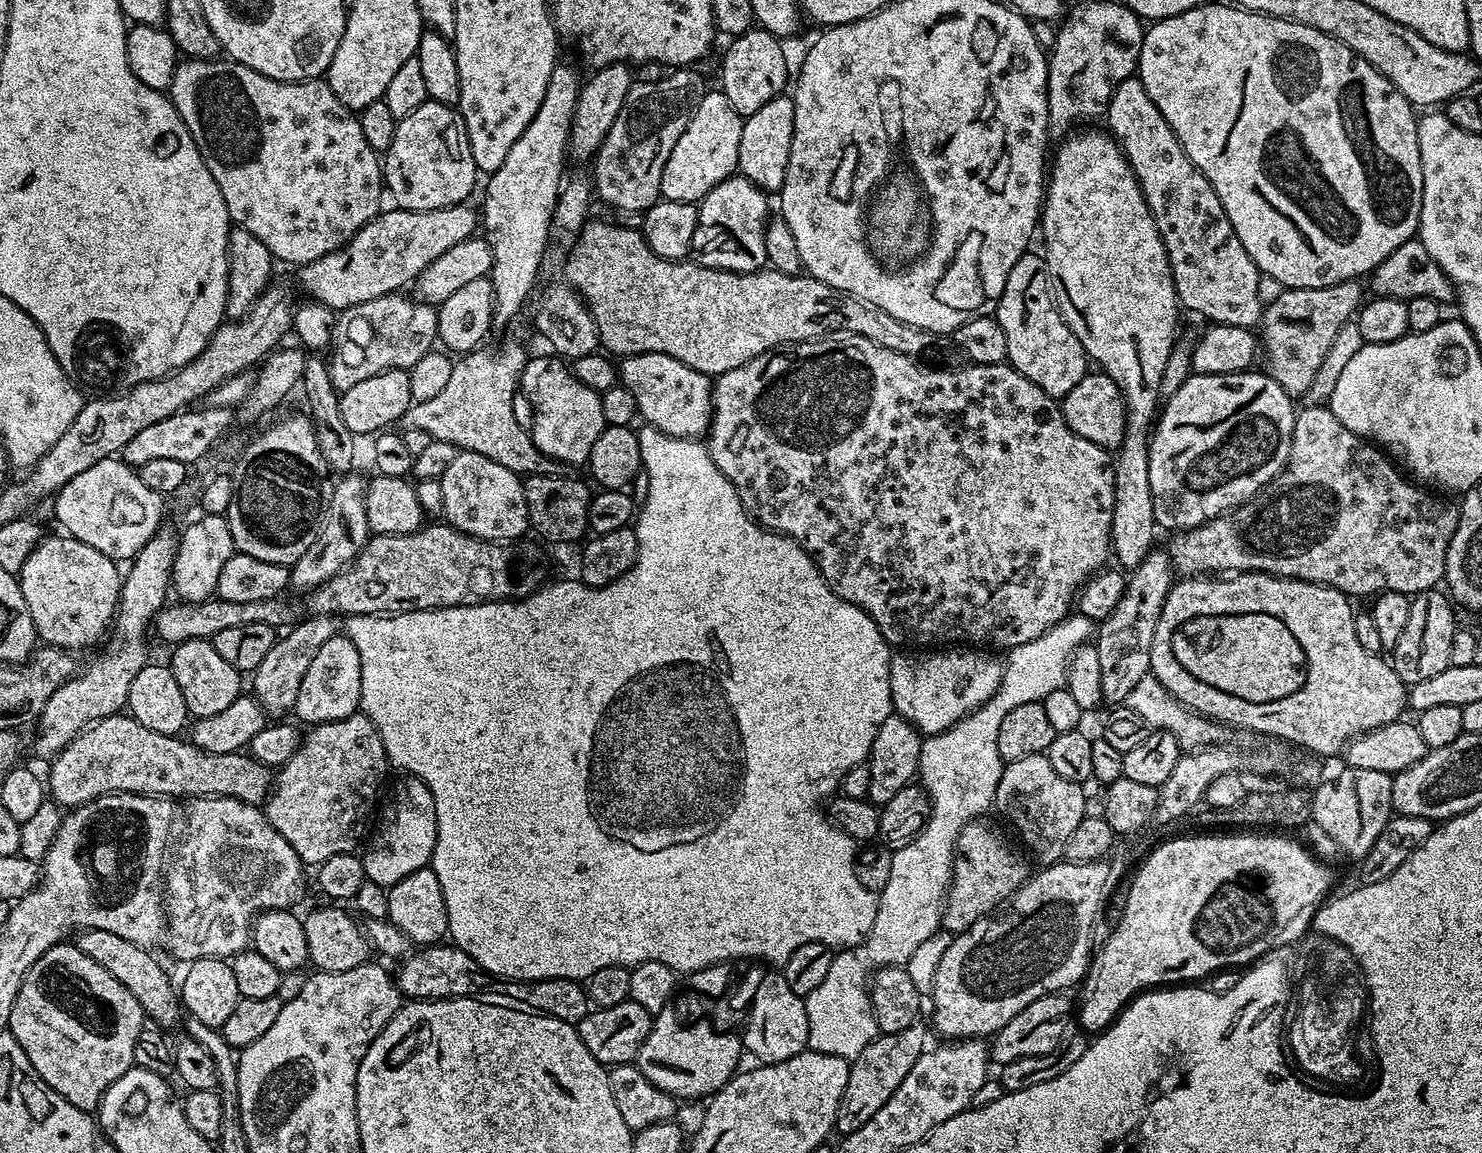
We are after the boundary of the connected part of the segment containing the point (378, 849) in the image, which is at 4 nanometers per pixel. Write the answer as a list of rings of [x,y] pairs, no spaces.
[[[405,775],[404,781],[388,796],[388,801],[379,809],[380,825],[376,833],[367,841],[368,849],[362,852],[364,874],[367,879],[378,882],[384,888],[402,882],[406,874],[422,870],[432,863],[436,845],[436,815],[434,798],[426,786],[416,776]]]

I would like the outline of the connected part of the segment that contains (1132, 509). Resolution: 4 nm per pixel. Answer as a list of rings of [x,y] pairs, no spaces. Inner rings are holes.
[[[1084,130],[1073,131],[1067,138],[1061,139],[1056,157],[1053,160],[1051,157],[1038,228],[1042,236],[1044,232],[1042,255],[1048,267],[1048,281],[1056,307],[1070,330],[1074,330],[1078,342],[1082,342],[1089,361],[1113,380],[1124,396],[1126,430],[1118,449],[1120,457],[1117,455],[1114,460],[1116,473],[1110,552],[1121,569],[1131,570],[1140,565],[1146,554],[1153,552],[1155,544],[1152,543],[1158,533],[1154,498],[1150,494],[1148,446],[1162,400],[1162,370],[1166,370],[1170,350],[1178,335],[1178,301],[1166,246],[1123,150],[1107,131],[1080,131]]]

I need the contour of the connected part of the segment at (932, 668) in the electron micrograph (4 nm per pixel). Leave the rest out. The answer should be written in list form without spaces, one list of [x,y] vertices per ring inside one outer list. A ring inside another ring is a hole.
[[[952,646],[947,650],[916,650],[913,656],[900,656],[900,654],[893,655],[890,662],[890,694],[892,695],[892,706],[895,715],[901,716],[902,719],[908,720],[916,727],[917,732],[923,734],[925,737],[933,736],[939,732],[946,731],[950,726],[954,726],[964,716],[970,715],[976,708],[981,708],[986,701],[990,699],[998,690],[998,686],[1002,682],[1002,674],[1004,673],[1004,664],[996,656],[991,656],[991,651],[981,650],[976,646]]]

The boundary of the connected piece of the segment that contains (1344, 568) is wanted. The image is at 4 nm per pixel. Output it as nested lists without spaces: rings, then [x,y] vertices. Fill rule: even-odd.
[[[1301,407],[1297,411],[1288,464],[1263,490],[1256,496],[1251,496],[1245,504],[1233,508],[1231,512],[1223,512],[1221,516],[1210,522],[1199,524],[1198,527],[1191,528],[1189,532],[1177,532],[1171,537],[1173,540],[1166,545],[1166,551],[1173,569],[1184,578],[1200,578],[1205,574],[1264,572],[1268,576],[1285,576],[1288,580],[1305,580],[1311,584],[1325,584],[1352,598],[1357,598],[1356,596],[1372,598],[1381,592],[1415,594],[1433,591],[1439,585],[1436,583],[1444,580],[1446,550],[1450,546],[1450,538],[1454,538],[1454,530],[1458,526],[1459,507],[1448,501],[1451,499],[1441,498],[1439,495],[1425,490],[1419,483],[1410,482],[1409,477],[1377,445],[1346,430],[1346,426],[1342,426],[1342,422],[1338,422],[1338,418],[1334,416],[1331,408],[1316,407],[1320,408]]]

